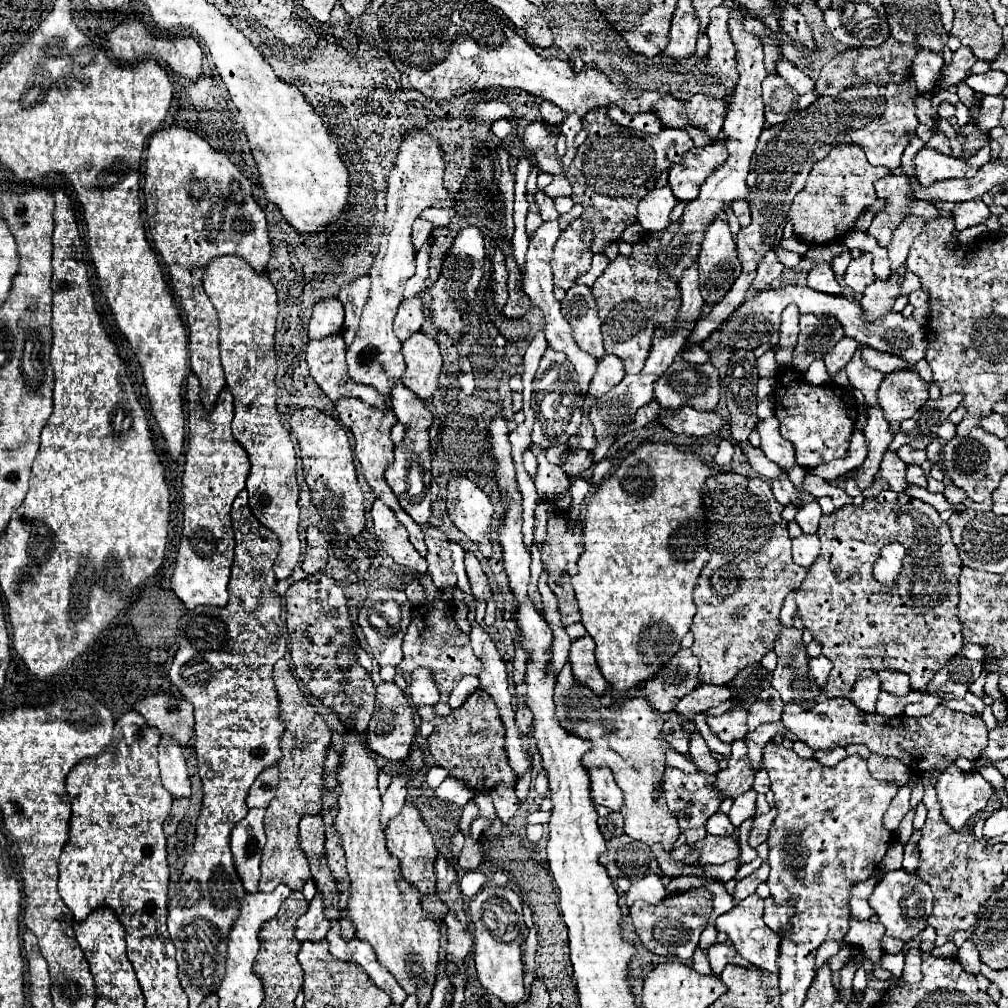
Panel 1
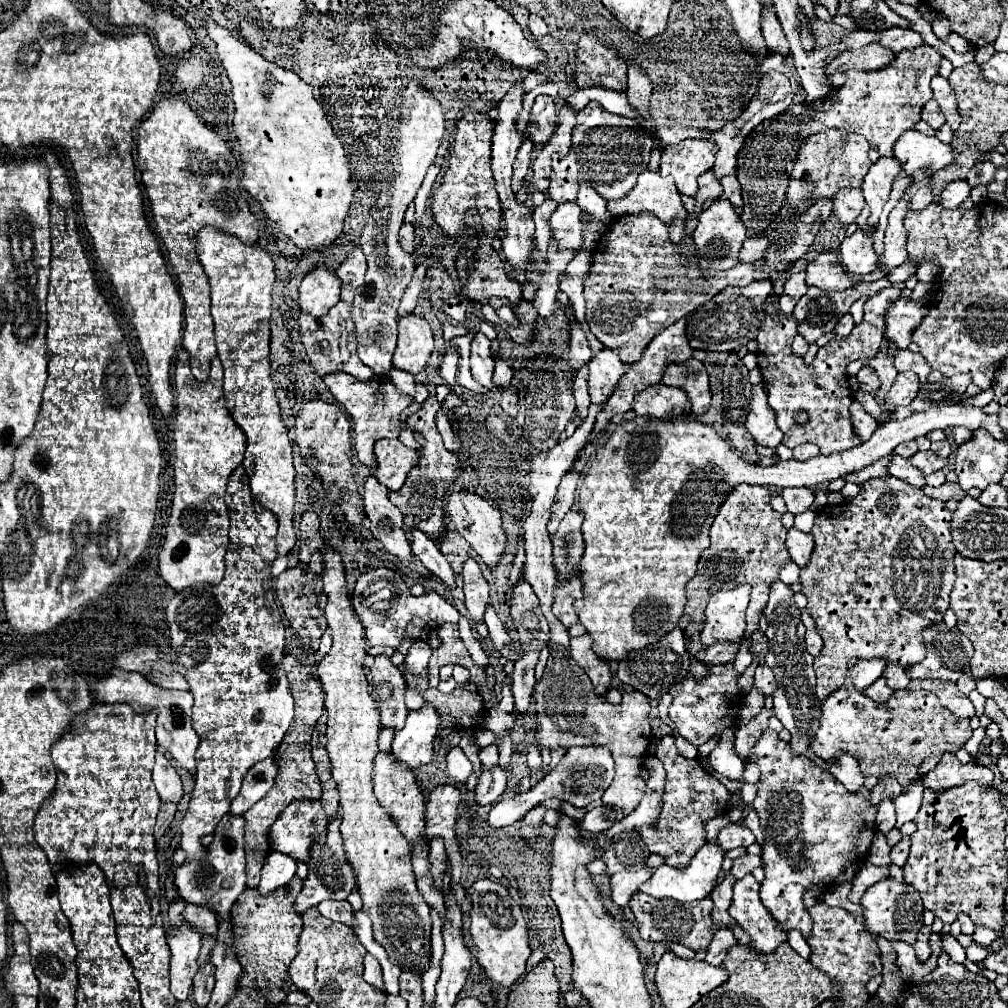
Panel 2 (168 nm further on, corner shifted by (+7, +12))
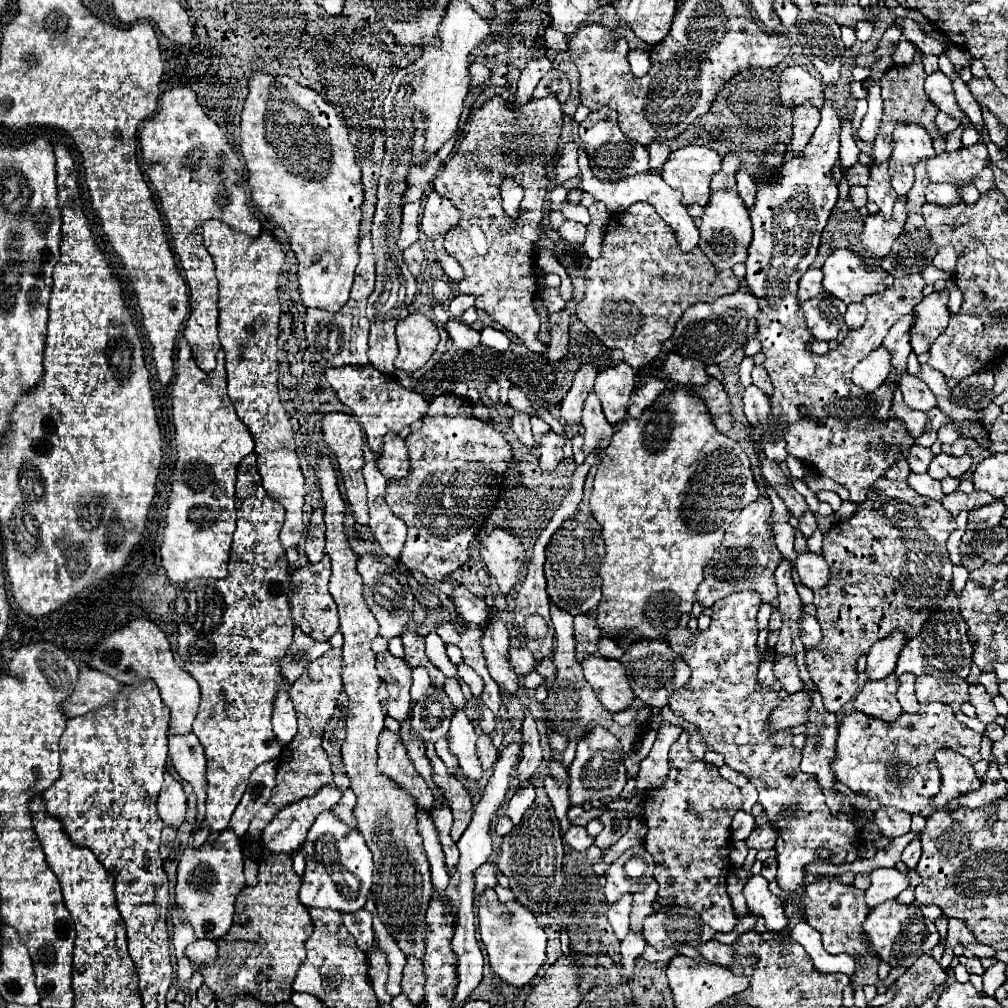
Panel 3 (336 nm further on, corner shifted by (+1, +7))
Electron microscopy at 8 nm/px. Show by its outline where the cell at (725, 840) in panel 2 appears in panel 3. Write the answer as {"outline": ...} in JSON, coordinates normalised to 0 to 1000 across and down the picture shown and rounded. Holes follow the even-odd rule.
{"outline":[[[766,817],[752,819],[738,835],[742,841],[748,841],[748,843],[764,843],[768,841],[768,835],[770,835],[770,821]]]}

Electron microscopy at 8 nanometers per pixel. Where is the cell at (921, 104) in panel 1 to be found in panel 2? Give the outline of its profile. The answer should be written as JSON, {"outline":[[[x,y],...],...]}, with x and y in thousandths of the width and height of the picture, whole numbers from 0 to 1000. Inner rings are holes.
{"outline":[[[923,98],[917,108],[915,108],[915,118],[925,126],[925,128],[933,128],[937,124],[937,114],[931,106],[931,102],[927,98]]]}

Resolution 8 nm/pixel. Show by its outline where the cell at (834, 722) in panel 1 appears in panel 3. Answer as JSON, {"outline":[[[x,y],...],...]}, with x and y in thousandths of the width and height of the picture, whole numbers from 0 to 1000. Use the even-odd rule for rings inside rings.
{"outline":[[[933,696],[913,700],[913,706],[895,706],[889,716],[879,716],[857,706],[843,706],[831,720],[829,750],[823,756],[829,772],[847,786],[871,792],[875,800],[887,800],[901,808],[911,808],[921,800],[921,792],[933,782],[933,766],[927,748],[944,742],[958,752],[971,747],[974,729],[948,714],[944,702]]]}

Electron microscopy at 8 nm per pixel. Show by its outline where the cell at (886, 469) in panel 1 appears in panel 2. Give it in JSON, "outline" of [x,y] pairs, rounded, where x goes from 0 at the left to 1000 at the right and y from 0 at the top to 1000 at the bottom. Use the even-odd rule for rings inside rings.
{"outline":[[[887,451],[887,455],[881,461],[881,467],[883,467],[883,471],[887,471],[887,473],[891,473],[891,475],[907,481],[907,483],[919,481],[919,473],[915,469],[911,469],[911,465],[907,465],[907,461],[893,451]]]}

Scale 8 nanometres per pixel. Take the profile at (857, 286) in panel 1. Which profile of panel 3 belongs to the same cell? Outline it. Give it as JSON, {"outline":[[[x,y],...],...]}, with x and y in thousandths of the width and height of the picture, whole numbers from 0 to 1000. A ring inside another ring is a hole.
{"outline":[[[893,194],[889,198],[883,218],[877,218],[877,214],[873,210],[869,214],[861,214],[857,218],[857,228],[853,232],[853,238],[855,238],[857,248],[865,252],[861,258],[865,258],[865,260],[875,258],[877,252],[881,252],[885,240],[893,234],[895,222],[897,222],[897,216],[899,216],[897,200],[899,200],[897,194]]]}

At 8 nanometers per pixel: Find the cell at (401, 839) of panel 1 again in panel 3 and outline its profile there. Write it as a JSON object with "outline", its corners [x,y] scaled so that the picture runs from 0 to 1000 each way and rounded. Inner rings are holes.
{"outline":[[[381,724],[381,728],[377,730],[375,764],[383,772],[391,774],[399,784],[403,784],[411,792],[415,802],[419,802],[421,806],[425,806],[425,802],[429,802],[429,788],[427,788],[423,776],[411,764],[399,734],[393,728],[389,728],[387,724]]]}

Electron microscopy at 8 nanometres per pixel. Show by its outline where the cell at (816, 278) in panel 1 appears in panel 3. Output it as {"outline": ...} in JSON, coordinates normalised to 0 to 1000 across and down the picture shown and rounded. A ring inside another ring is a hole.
{"outline":[[[843,248],[825,250],[815,264],[815,286],[839,302],[855,300],[857,294],[875,290],[879,268],[859,264],[855,256]]]}

